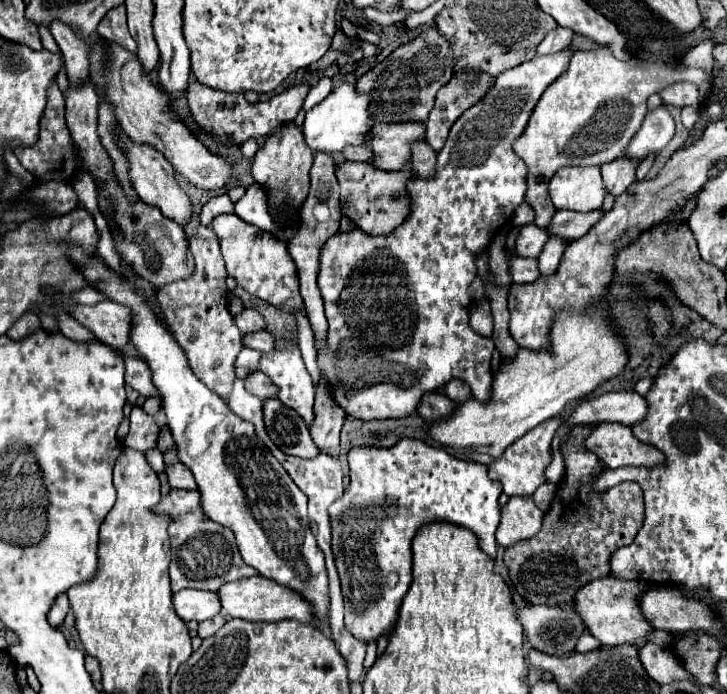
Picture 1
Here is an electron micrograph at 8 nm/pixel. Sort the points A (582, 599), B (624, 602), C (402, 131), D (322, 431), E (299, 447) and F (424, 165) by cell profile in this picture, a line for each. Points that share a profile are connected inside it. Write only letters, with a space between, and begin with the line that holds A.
A B
C
D
E
F

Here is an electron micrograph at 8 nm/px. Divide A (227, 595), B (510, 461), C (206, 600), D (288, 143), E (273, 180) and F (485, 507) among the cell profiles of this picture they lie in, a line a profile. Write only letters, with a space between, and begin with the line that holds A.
A
B
C
D E
F

